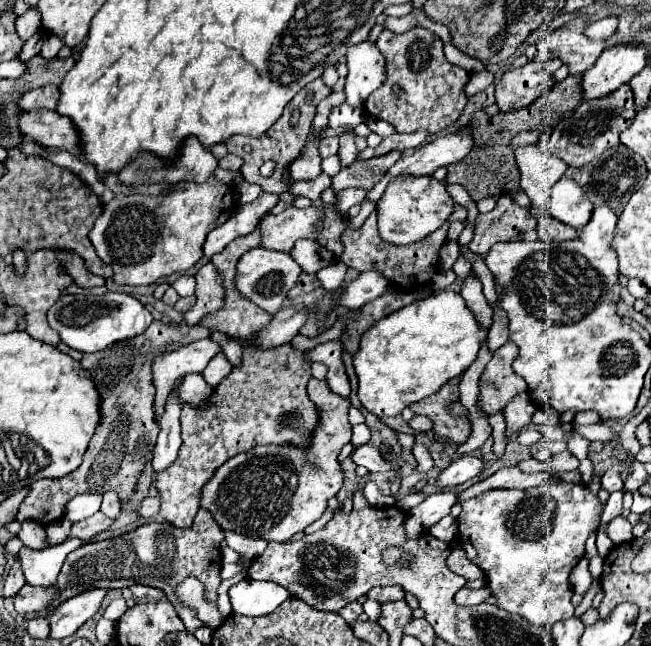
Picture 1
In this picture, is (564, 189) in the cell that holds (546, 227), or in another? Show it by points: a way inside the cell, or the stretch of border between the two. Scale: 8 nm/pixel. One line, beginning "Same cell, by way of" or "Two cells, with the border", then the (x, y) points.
Two cells, with the border (547, 212), (550, 214), (550, 217), (555, 218), (555, 220), (558, 220), (559, 222), (564, 222), (567, 226), (570, 226), (571, 228), (580, 231)

